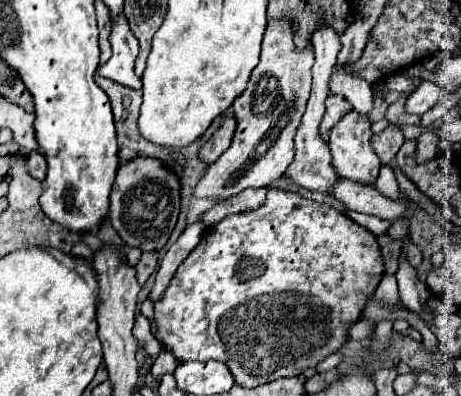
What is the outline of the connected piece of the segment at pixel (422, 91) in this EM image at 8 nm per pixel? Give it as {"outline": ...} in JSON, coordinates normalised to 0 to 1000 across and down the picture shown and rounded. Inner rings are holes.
{"outline":[[[920,202],[907,217],[907,227],[881,247],[881,283],[915,293],[933,273],[941,273],[941,263],[954,253],[954,242],[959,242],[959,222],[946,207]]]}

